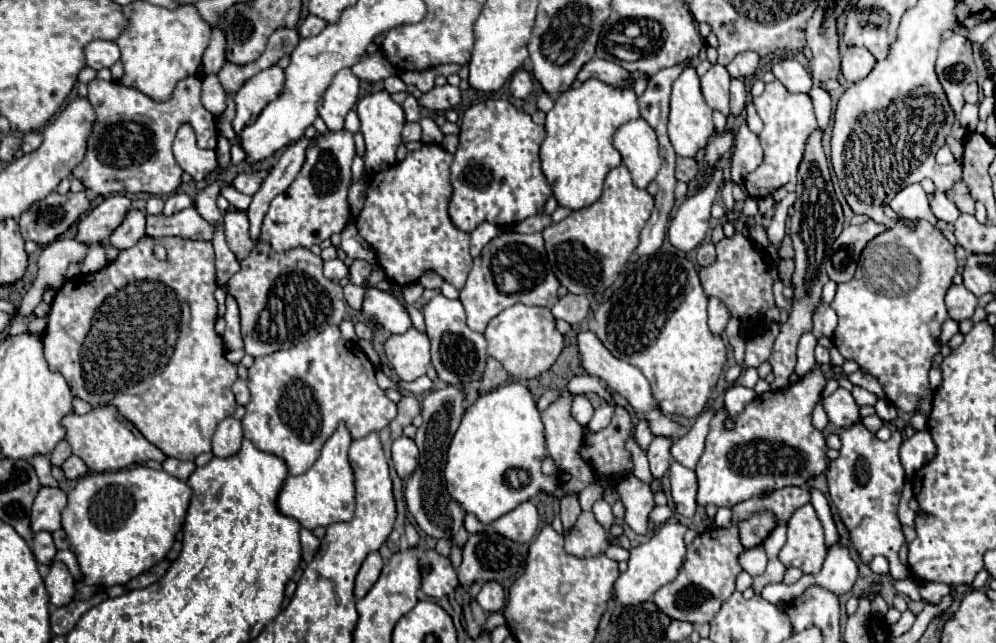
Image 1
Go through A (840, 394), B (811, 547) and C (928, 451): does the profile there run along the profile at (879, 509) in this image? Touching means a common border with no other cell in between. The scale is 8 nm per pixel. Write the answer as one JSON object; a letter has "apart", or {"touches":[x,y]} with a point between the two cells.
{"A":{"touches":[852,426]},"B":"apart","C":{"touches":[900,460]}}

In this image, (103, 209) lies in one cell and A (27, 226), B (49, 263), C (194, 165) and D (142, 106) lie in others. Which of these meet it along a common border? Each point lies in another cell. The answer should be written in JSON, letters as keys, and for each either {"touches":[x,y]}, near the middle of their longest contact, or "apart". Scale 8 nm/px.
{"A":{"touches":[82,214]},"B":{"touches":[81,242]},"C":"apart","D":{"touches":[114,193]}}

